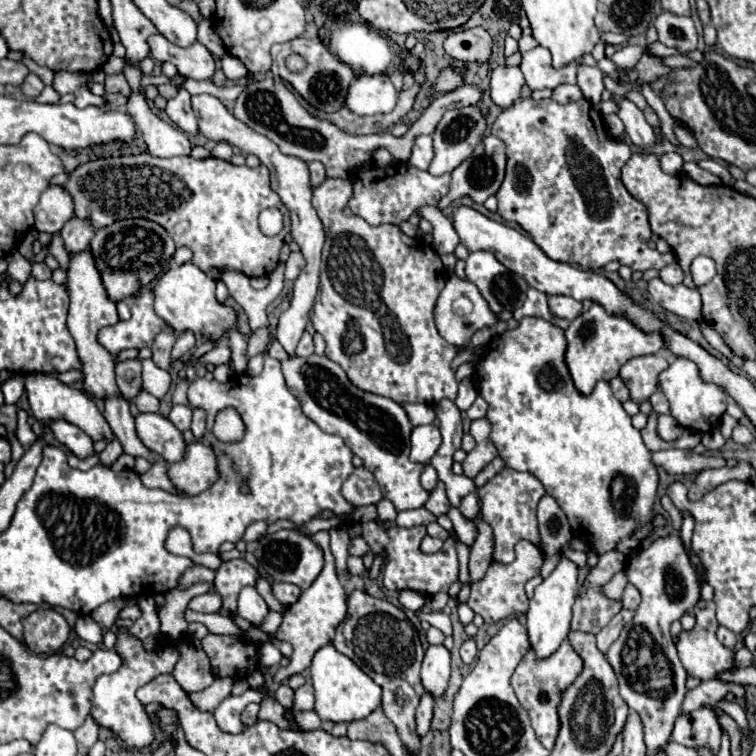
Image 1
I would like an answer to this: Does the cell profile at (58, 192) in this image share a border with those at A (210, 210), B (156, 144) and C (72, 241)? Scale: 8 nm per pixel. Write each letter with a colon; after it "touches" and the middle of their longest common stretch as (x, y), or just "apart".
A: touches (72, 198)
B: apart
C: touches (66, 222)

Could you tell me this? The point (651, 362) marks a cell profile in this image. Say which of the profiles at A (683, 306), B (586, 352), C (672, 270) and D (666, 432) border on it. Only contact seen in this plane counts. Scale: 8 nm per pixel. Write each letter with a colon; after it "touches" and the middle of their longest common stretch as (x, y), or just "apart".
A: apart
B: touches (636, 356)
C: apart
D: apart

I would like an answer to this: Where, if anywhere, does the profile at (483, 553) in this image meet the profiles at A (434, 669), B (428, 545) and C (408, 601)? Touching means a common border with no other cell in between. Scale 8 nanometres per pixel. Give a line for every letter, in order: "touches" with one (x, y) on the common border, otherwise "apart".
A: apart
B: apart
C: apart

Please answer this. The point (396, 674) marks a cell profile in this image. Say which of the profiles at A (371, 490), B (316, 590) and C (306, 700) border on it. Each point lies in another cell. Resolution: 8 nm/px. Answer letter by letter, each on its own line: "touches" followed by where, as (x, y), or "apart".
A: apart
B: touches (342, 620)
C: apart

